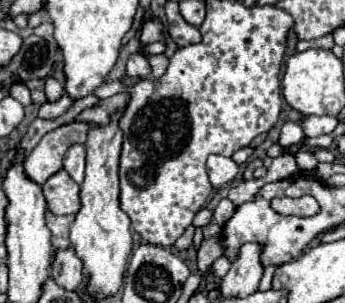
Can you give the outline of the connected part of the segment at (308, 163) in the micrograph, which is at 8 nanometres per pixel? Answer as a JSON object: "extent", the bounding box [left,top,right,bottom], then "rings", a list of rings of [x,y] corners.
{"extent":[296,151,318,171],"rings":[[[300,151],[296,154],[296,162],[302,171],[315,169],[318,164],[317,159],[310,152],[306,151]]]}

